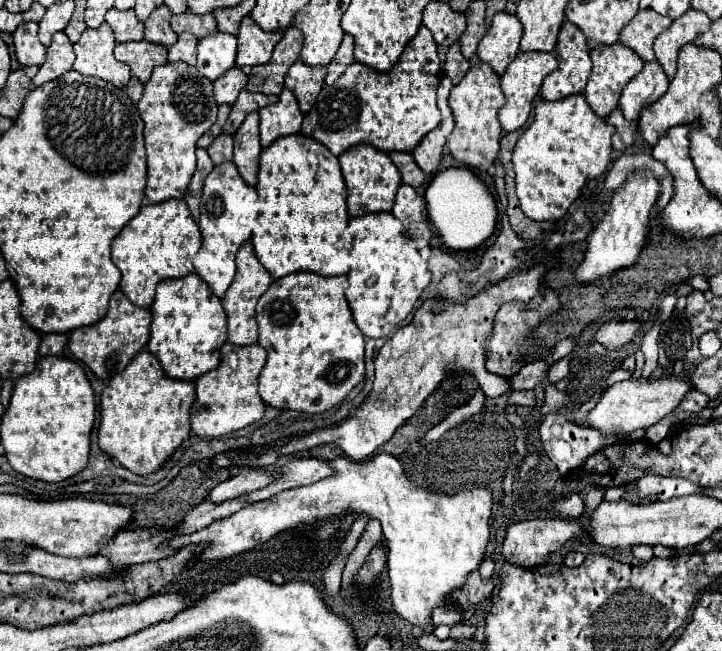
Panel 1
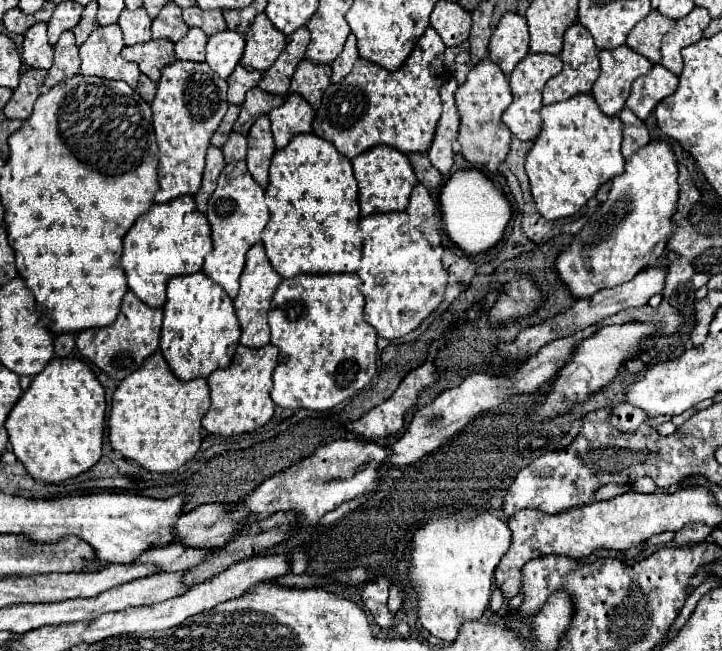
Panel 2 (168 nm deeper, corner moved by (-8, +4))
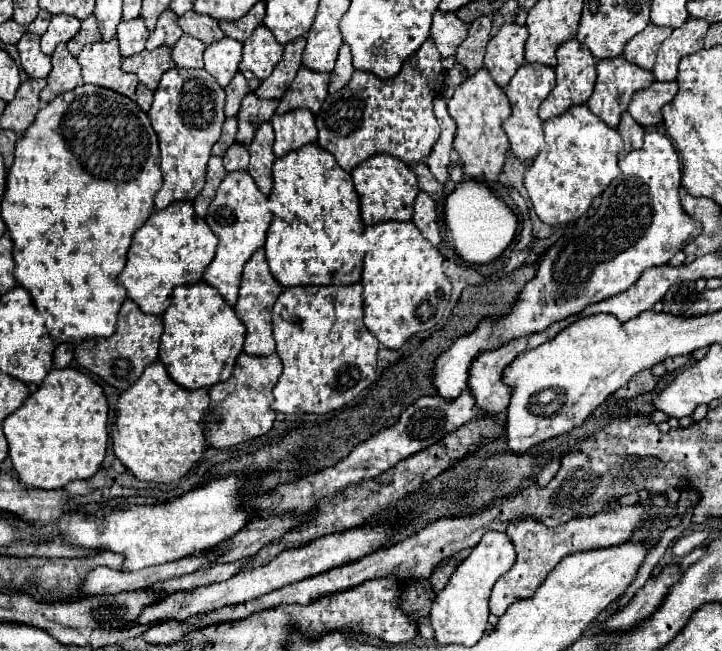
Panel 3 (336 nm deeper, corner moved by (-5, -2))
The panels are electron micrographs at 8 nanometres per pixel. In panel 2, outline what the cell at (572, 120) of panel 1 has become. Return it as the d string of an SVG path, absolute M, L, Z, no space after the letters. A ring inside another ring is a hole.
M580 94L564 102L542 106L542 130L526 154L526 174L530 178L530 190L536 208L546 220L558 220L576 214L604 182L624 172L624 158L620 154L622 128L624 126L616 116L606 116L598 108L592 94Z

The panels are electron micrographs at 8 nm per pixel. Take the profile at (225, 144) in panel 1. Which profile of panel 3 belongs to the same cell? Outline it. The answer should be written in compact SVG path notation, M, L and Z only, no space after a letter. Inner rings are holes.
M235 142L225 152L223 164L225 164L227 172L231 172L231 170L247 170L247 166L249 166L249 150L243 144Z

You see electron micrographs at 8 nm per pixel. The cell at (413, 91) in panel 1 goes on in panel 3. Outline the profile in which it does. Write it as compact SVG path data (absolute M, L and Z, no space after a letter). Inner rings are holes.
M429 38L413 56L409 56L395 78L381 80L371 72L355 70L349 84L329 94L319 110L317 144L331 152L337 164L351 172L363 160L375 154L391 154L405 164L423 162L439 138L439 124L433 114L433 98L443 88L441 54Z

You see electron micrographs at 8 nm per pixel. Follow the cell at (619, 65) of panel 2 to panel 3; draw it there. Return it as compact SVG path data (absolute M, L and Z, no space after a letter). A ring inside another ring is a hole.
M623 56L619 58L613 58L613 60L601 60L597 62L597 84L595 84L595 90L587 102L589 110L599 116L607 126L611 128L617 128L619 120L621 120L621 114L627 110L633 94L637 90L643 90L643 88L649 88L649 84L653 82L653 74L643 70L643 68L637 68L635 64L627 62Z

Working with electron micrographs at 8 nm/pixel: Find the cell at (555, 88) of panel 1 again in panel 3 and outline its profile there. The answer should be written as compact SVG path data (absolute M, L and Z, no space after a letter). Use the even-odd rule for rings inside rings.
M577 38L567 40L557 48L557 66L555 66L557 84L551 90L551 94L543 100L541 108L539 108L539 118L541 120L549 120L551 116L559 116L567 108L571 108L575 104L585 104L589 100L589 96L593 92L593 86L595 86L595 78L597 78L595 62L597 60L591 56L589 48L585 44L581 44Z

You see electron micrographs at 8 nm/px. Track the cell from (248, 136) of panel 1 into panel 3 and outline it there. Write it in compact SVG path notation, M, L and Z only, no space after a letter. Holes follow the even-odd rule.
M265 122L257 128L257 134L253 138L253 142L249 144L249 152L251 152L251 164L249 164L249 174L253 176L255 184L259 186L259 190L263 194L269 194L273 188L273 174L271 174L271 166L275 162L275 154L273 154L273 126L271 122Z

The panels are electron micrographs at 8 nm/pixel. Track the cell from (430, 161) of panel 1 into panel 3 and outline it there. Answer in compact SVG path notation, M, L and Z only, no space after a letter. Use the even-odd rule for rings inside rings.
M437 96L433 100L433 112L441 124L441 136L433 146L433 152L427 158L427 166L431 168L433 176L439 182L447 182L449 178L449 152L453 146L453 136L455 136L455 122L447 112L447 100L443 96Z

